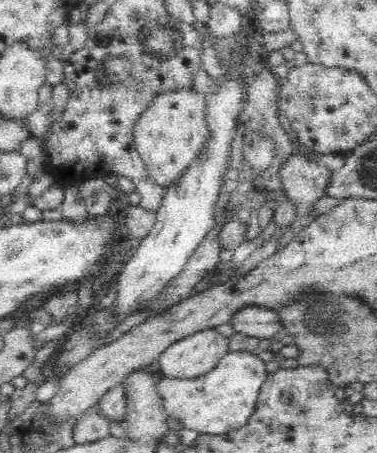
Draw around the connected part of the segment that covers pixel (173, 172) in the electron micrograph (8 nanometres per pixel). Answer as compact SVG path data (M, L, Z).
M178 90L155 97L139 117L133 131L145 165L145 175L159 187L167 189L173 189L180 175L208 155L212 136L210 117L207 117L207 95L196 90Z

